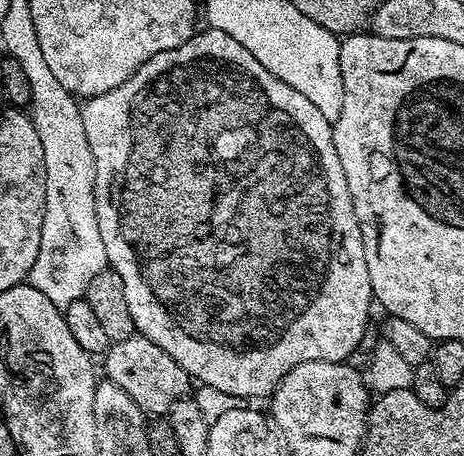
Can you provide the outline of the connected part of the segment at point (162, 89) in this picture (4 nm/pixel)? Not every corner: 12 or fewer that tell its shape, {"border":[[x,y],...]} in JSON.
{"border":[[224,31],[85,98],[135,330],[273,394],[372,294],[312,99]]}

